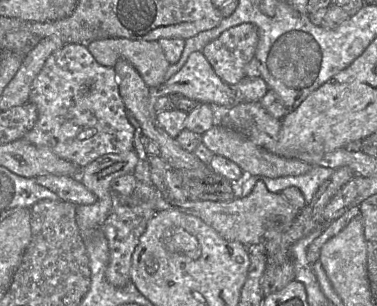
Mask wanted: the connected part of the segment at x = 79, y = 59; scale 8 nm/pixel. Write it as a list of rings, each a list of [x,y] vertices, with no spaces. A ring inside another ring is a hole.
[[[64,44],[47,58],[32,83],[29,102],[37,106],[38,119],[23,138],[34,145],[49,148],[58,157],[74,163],[80,169],[104,154],[134,149],[134,127],[127,118],[115,69],[99,64],[85,44]]]

